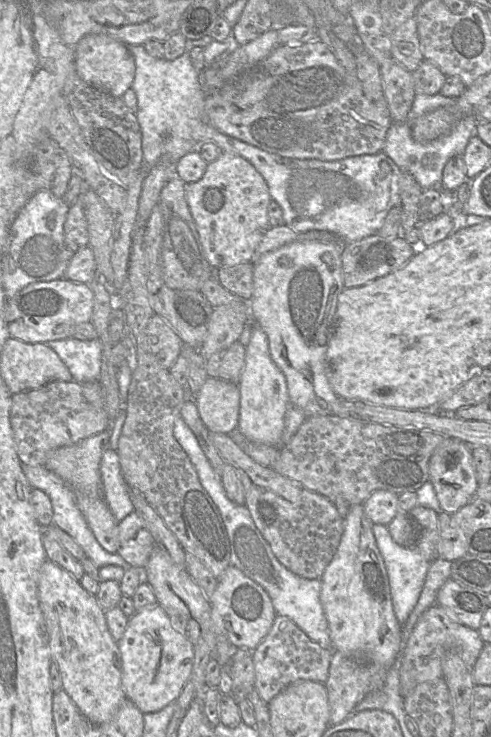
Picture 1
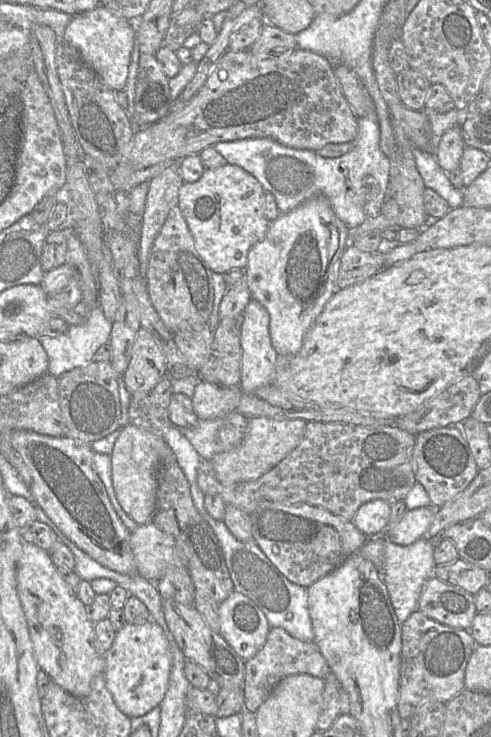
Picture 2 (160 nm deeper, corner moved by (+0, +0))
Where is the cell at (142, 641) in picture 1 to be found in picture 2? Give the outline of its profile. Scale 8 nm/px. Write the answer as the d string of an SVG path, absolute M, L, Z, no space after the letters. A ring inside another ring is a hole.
M152 620L143 624L126 624L117 631L111 647L105 652L106 687L118 709L130 718L143 716L160 705L168 686L172 664L170 641L162 627Z

